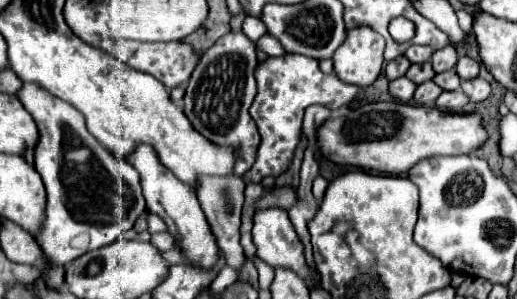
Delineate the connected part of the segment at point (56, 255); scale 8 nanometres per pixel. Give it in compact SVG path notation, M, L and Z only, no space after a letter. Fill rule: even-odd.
M24 83L20 101L38 125L38 145L34 167L46 187L46 209L42 227L36 235L46 255L48 267L66 265L76 257L114 243L124 231L132 229L138 215L146 209L138 173L110 149L96 143L84 125L84 117L68 103L50 97L48 91ZM86 235L88 243L76 243L74 237Z

